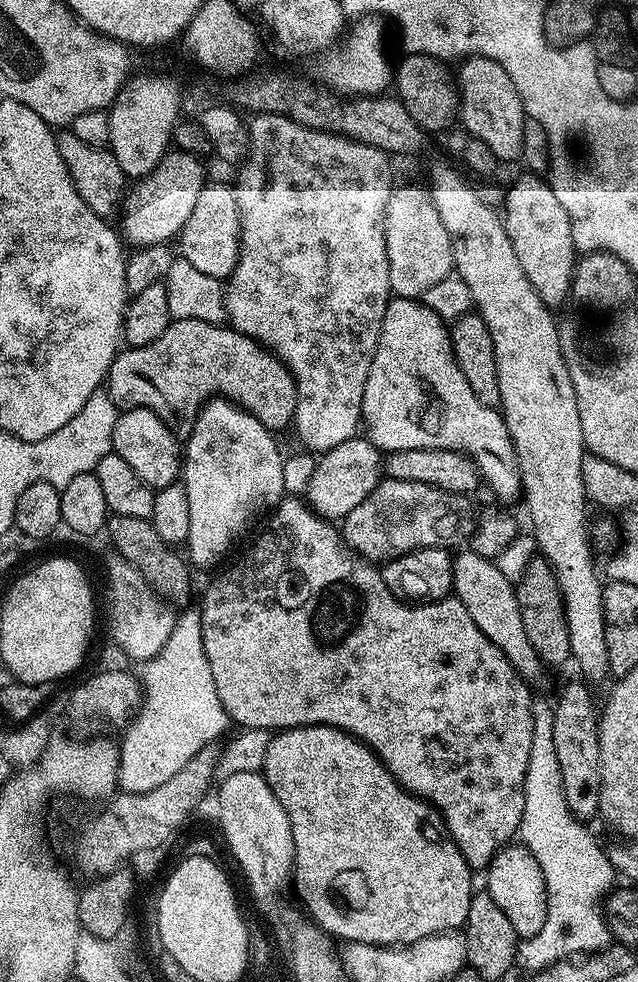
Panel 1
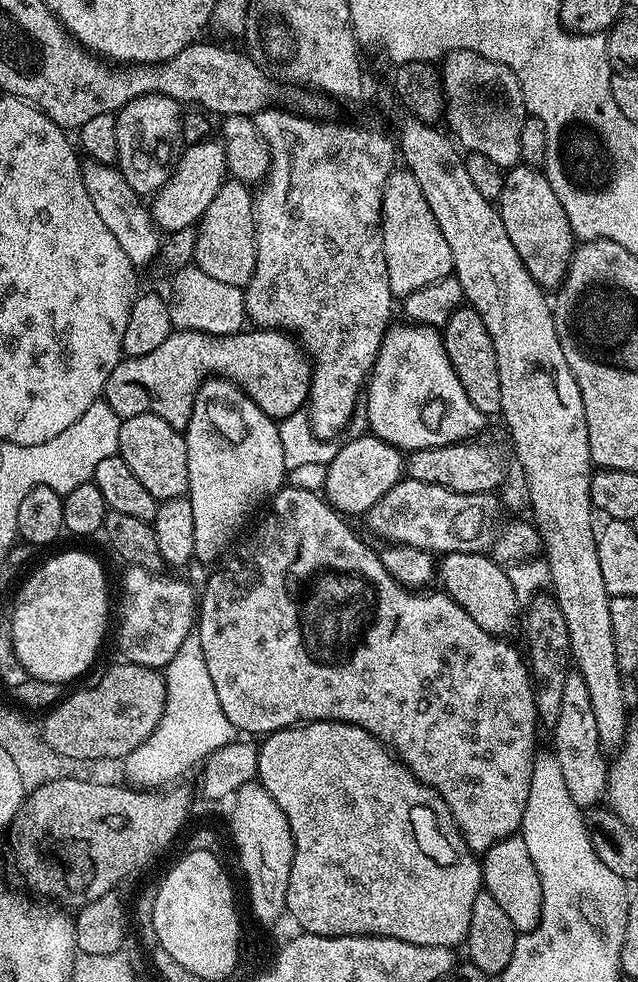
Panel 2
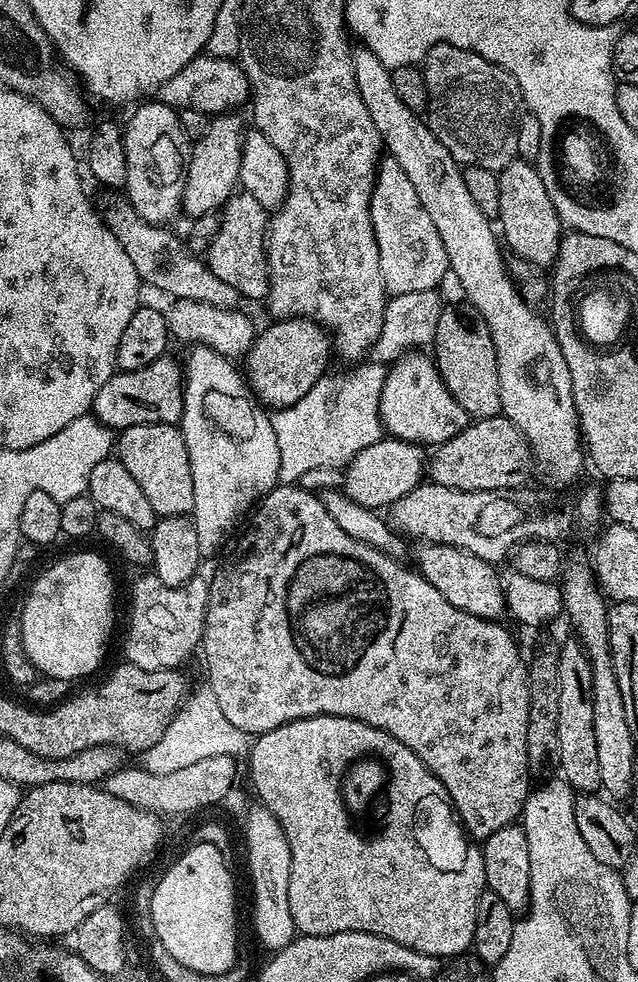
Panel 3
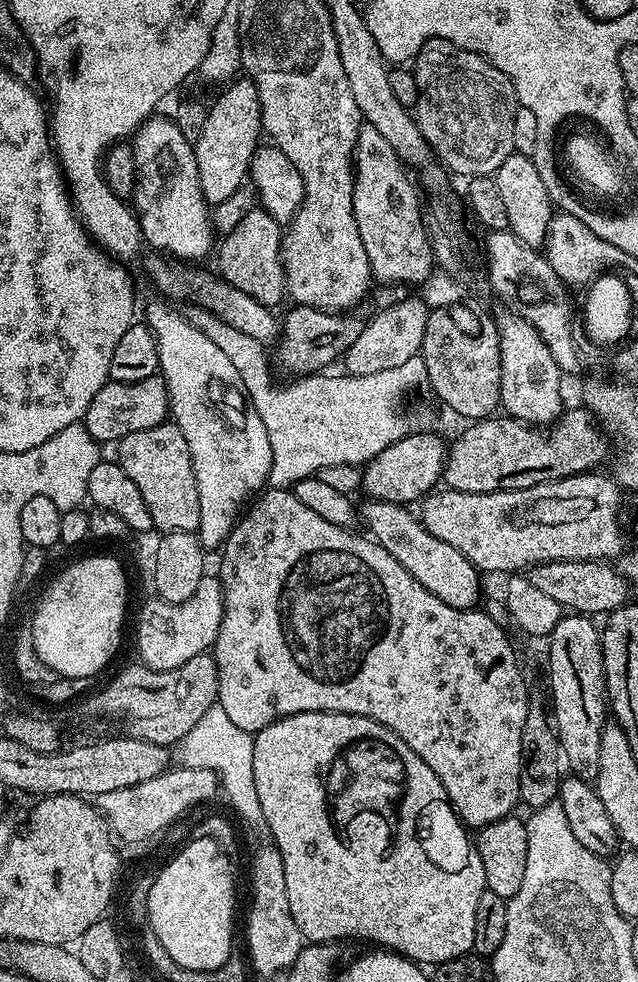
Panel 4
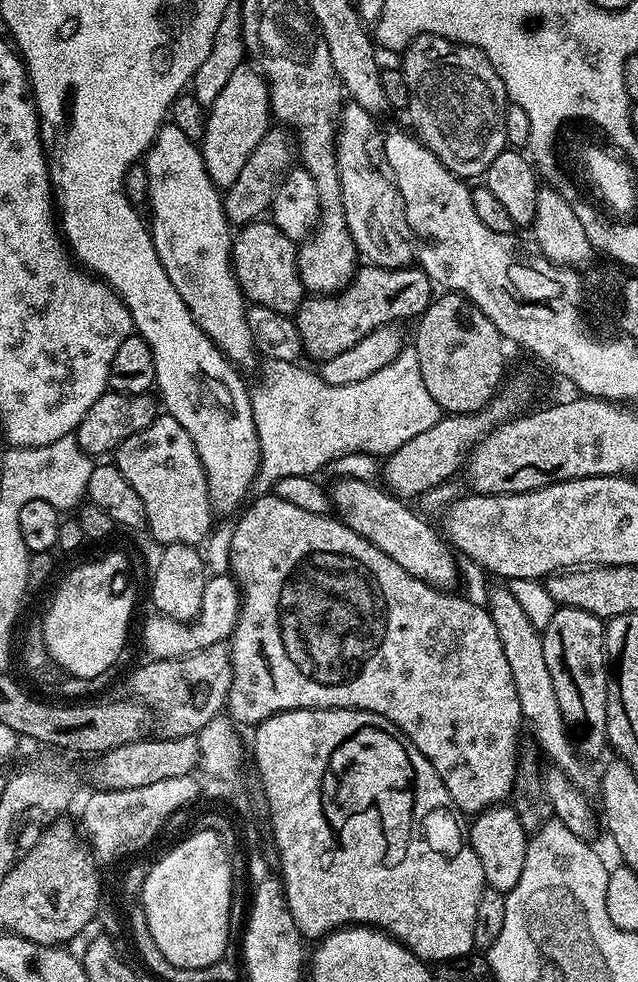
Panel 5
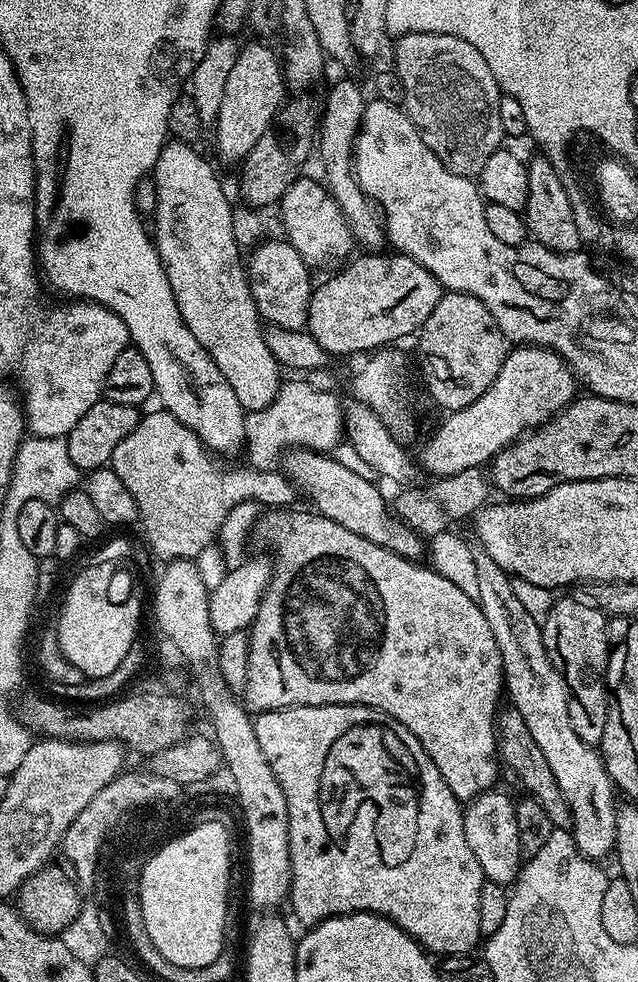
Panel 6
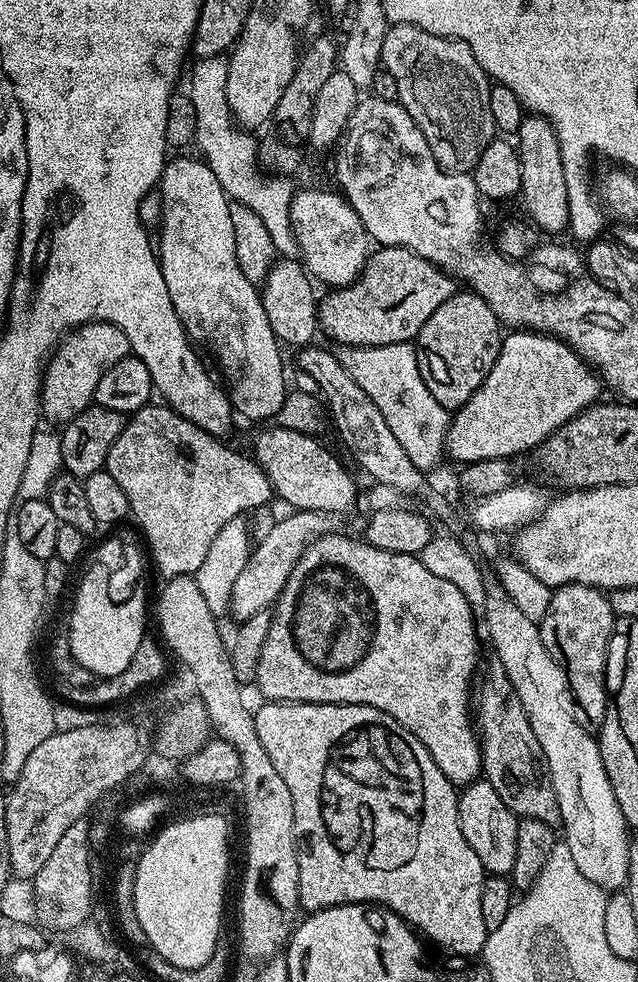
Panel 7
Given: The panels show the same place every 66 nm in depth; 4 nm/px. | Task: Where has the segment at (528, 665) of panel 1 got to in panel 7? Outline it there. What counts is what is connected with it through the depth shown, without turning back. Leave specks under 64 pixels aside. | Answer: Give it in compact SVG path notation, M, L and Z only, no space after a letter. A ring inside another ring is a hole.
M273 426L273 428L268 428L265 432L257 434L254 459L266 474L273 493L277 497L281 496L289 504L287 506L289 509L301 512L326 512L329 514L348 512L355 506L356 500L358 504L356 484L352 481L351 474L344 469L343 462L326 445L319 444L316 439L315 435L306 432L295 432L289 428Z

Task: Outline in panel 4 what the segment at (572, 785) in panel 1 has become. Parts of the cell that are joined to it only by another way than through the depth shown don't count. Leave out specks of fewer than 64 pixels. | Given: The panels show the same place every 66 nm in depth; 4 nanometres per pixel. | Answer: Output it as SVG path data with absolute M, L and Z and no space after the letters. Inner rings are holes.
M564 614L554 626L548 644L548 688L552 691L550 716L556 735L560 738L560 750L566 768L579 780L595 781L598 774L598 745L602 742L602 730L606 723L606 689L604 686L604 649L600 646L601 629L591 624L584 614Z

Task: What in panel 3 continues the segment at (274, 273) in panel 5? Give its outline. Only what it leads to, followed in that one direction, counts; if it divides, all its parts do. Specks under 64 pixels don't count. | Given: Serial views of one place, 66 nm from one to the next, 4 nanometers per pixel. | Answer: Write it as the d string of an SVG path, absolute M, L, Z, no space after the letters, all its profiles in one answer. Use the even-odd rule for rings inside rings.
M240 190L224 203L219 217L218 232L206 251L209 270L222 282L234 286L245 301L263 301L268 294L266 233L270 223L269 213L255 200L254 194Z

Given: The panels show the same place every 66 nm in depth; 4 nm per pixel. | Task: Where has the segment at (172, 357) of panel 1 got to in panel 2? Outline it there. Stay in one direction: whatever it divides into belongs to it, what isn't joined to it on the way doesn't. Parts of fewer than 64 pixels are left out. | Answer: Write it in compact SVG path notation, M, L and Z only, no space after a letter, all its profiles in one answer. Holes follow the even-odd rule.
M269 328L245 330L235 336L208 336L204 332L173 330L166 342L162 342L162 346L157 346L155 350L150 350L150 354L121 359L120 364L114 366L110 378L106 378L102 399L110 406L110 410L114 410L114 414L122 418L136 414L155 414L162 418L162 422L170 422L174 430L183 432L190 422L194 398L209 378L231 380L256 403L258 410L279 422L307 405L308 389L312 387L312 361L289 333Z

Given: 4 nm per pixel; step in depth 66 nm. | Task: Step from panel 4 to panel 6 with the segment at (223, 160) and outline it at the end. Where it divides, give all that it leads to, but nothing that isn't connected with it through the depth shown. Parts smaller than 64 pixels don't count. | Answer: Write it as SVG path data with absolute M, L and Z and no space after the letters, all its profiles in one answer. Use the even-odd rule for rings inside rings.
M244 44L238 62L230 70L226 91L218 106L216 148L224 160L240 162L254 148L286 100L286 81L279 55L264 44Z

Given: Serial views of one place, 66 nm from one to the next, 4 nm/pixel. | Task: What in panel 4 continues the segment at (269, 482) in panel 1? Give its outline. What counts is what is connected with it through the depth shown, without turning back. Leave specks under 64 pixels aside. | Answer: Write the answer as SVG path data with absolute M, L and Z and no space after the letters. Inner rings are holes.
M152 304L148 308L146 323L156 335L158 358L160 359L159 375L163 376L168 388L168 405L171 419L182 430L182 438L186 438L186 446L190 446L194 478L198 482L198 535L200 545L206 550L219 549L232 528L245 511L246 505L267 485L270 474L270 438L266 438L266 426L262 426L262 418L254 410L248 393L244 391L242 378L238 378L238 370L234 370L230 358L202 334L188 320L187 315L179 316L176 312L168 312L164 304Z

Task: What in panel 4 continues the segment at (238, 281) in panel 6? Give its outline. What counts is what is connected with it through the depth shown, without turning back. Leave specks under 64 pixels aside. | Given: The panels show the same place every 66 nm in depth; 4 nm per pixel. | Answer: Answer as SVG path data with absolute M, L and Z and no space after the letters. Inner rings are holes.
M153 115L140 125L140 129L131 137L130 143L134 154L134 166L136 167L136 195L134 208L138 213L140 222L140 235L152 248L161 248L172 256L177 256L177 261L200 260L208 251L213 251L214 231L210 205L204 199L202 186L198 182L198 162L196 153L190 147L190 141L182 138L182 130L167 115Z

